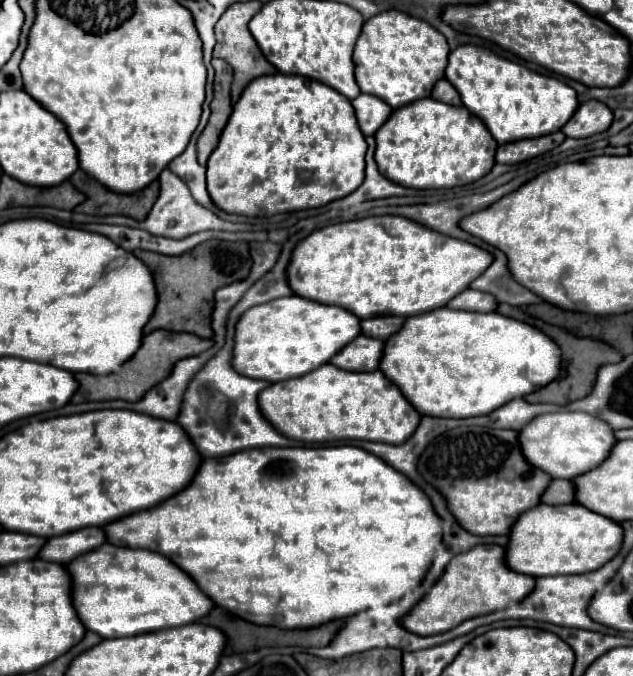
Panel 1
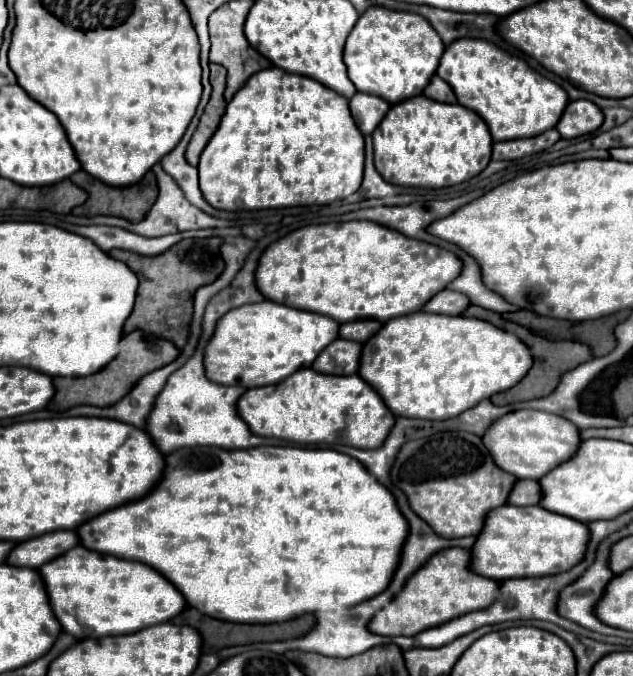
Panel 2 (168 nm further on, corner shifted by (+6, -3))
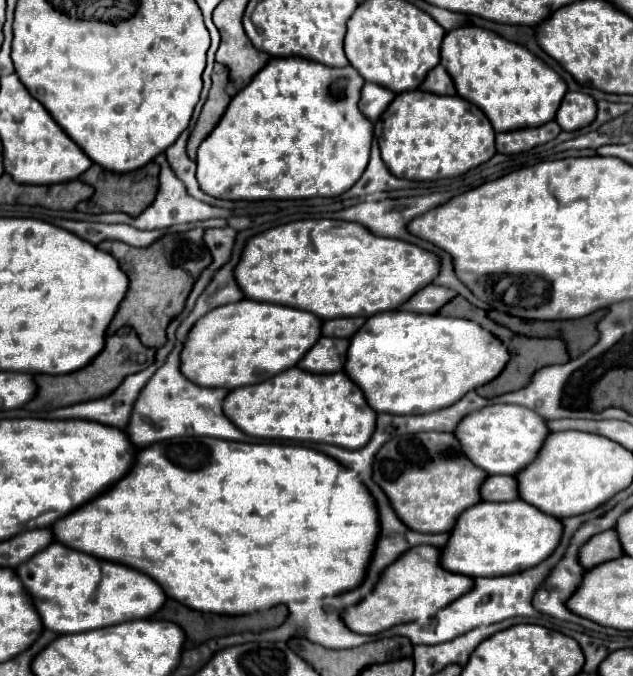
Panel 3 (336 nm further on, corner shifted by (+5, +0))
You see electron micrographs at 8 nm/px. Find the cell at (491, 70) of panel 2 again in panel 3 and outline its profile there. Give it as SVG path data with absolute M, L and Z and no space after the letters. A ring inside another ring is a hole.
M483 27L447 31L441 43L441 65L449 71L457 93L469 103L477 103L497 133L539 127L553 121L567 93L565 81L543 59Z

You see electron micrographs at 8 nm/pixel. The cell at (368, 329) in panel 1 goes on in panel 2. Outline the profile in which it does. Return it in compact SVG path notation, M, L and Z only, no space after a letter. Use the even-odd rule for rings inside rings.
M356 320L356 322L346 322L340 326L340 338L354 340L354 342L366 342L380 330L378 320Z

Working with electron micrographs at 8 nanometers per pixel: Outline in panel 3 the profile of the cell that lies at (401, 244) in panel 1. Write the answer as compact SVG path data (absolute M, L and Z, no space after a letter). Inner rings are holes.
M303 219L285 225L271 227L259 235L253 235L245 247L243 255L233 271L237 275L237 285L245 291L247 299L271 301L287 307L297 307L311 311L319 319L335 317L371 317L381 311L393 311L403 305L409 295L429 285L439 273L439 257L399 239L375 237L363 225L351 221L335 219Z

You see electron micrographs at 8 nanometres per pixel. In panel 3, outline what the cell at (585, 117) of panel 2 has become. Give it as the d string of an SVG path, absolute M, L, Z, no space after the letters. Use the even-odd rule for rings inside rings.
M567 91L563 103L555 115L555 121L563 131L577 131L587 127L597 113L595 99L581 91Z

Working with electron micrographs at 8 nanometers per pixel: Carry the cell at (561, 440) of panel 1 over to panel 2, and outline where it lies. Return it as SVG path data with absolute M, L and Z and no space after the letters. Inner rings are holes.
M518 410L496 420L482 436L482 442L502 470L508 470L518 479L540 480L556 466L572 460L580 448L582 438L578 426L572 426L568 418L538 410Z

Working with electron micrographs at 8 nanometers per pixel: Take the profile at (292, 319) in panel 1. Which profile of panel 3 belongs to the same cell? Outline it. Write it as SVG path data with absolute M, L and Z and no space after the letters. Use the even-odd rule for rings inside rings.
M241 299L221 305L197 319L179 353L181 373L199 387L223 387L227 391L255 385L295 367L321 337L321 319L309 311Z

